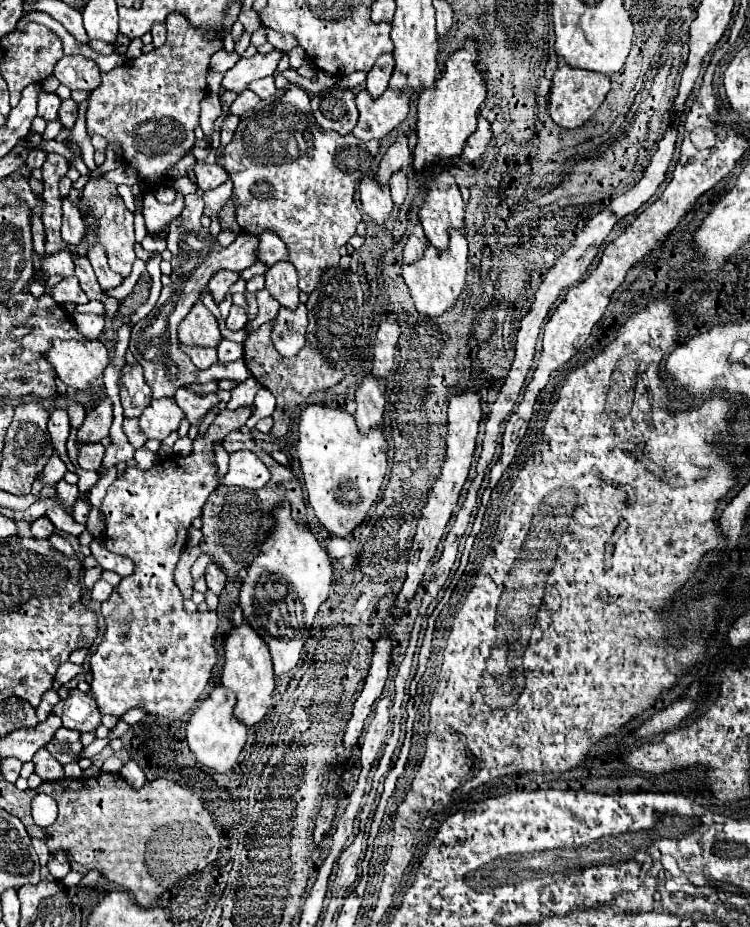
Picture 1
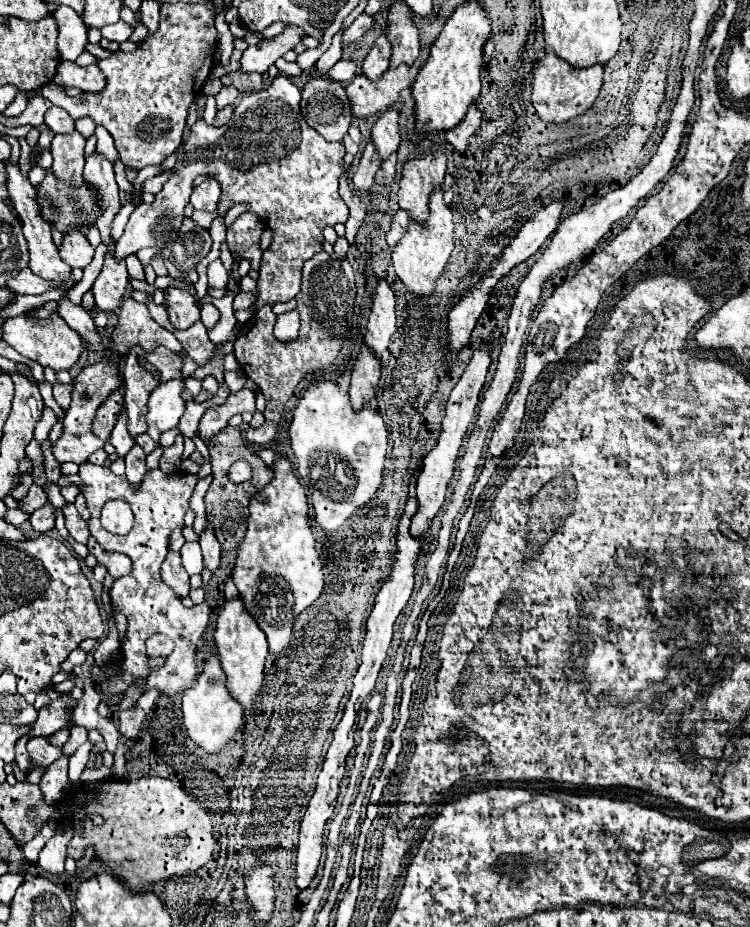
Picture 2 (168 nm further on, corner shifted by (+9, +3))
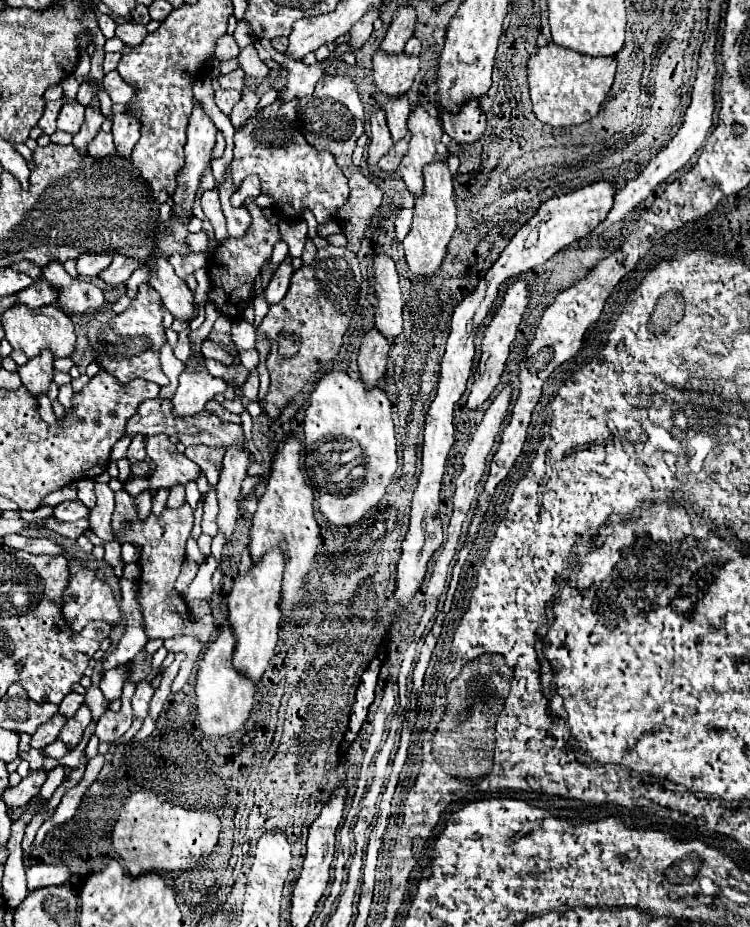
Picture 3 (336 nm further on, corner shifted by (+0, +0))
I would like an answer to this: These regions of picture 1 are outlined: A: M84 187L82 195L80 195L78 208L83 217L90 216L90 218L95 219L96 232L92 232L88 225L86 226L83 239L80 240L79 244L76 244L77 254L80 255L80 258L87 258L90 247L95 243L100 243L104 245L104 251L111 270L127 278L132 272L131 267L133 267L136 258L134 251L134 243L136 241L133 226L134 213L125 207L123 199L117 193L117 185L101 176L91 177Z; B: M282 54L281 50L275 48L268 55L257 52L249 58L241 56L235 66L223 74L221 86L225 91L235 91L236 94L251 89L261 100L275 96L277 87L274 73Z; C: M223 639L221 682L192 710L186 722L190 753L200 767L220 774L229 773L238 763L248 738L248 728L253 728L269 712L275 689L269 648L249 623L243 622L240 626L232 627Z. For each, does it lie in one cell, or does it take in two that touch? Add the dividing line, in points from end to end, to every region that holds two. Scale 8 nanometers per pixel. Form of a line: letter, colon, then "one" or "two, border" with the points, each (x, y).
A: one
B: two, border (273, 76), (267, 75), (258, 78), (248, 87)
C: two, border (220, 684), (235, 696), (231, 714), (248, 727)

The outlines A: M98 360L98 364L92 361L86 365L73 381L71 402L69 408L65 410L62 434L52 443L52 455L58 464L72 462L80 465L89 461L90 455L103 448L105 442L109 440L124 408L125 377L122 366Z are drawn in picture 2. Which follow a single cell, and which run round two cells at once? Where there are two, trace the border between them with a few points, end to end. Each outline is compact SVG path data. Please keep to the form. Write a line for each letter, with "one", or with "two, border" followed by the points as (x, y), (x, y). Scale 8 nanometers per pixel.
A: two, border (122, 391), (114, 391), (95, 412), (91, 427), (104, 442)

